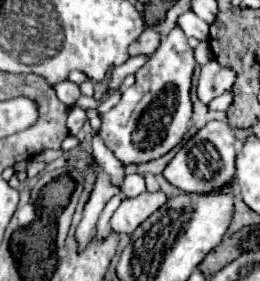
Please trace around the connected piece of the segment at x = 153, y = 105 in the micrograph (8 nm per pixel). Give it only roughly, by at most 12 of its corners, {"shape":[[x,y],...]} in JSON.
{"shape":[[176,26],[102,116],[124,164],[174,148],[196,60]]}

